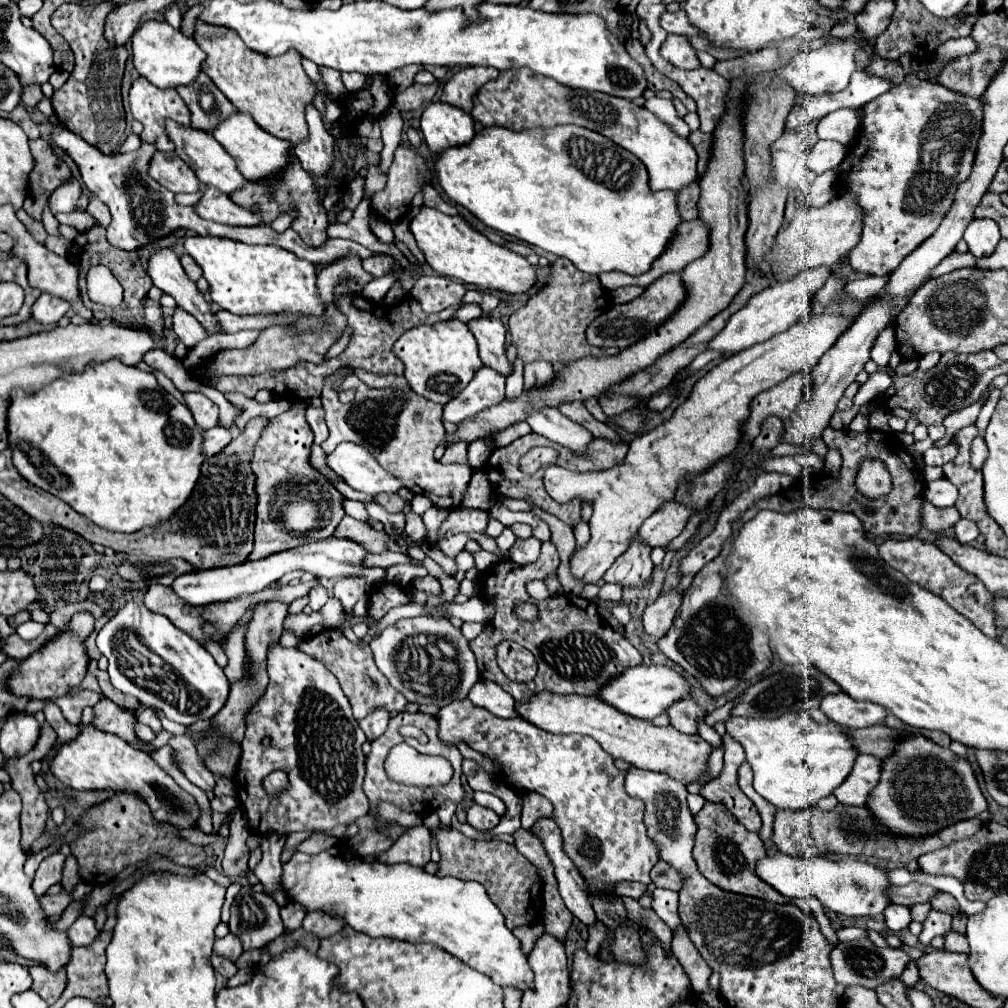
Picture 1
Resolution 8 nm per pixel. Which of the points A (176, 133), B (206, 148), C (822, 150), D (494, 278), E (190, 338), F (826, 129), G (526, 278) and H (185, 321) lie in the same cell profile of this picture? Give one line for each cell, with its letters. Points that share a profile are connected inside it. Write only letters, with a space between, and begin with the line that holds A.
A B
C
D G
E H
F

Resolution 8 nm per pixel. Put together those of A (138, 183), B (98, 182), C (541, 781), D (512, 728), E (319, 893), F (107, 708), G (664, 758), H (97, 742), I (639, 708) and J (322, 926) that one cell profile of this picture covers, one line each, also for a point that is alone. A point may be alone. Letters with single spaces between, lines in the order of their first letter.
A B
C D
E
F
G
H
I
J

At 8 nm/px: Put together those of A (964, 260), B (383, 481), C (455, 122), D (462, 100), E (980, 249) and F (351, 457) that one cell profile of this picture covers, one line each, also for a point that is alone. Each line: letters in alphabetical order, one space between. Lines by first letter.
A
B F
C
D
E

